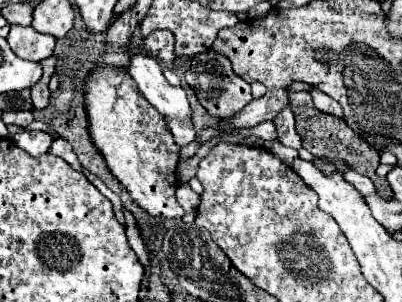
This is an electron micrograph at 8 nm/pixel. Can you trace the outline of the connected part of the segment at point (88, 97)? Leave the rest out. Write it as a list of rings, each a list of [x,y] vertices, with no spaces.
[[[98,68],[84,84],[84,106],[90,136],[104,156],[110,172],[128,190],[132,200],[154,218],[182,218],[184,210],[176,202],[178,146],[168,132],[162,114],[142,98],[128,68]]]

